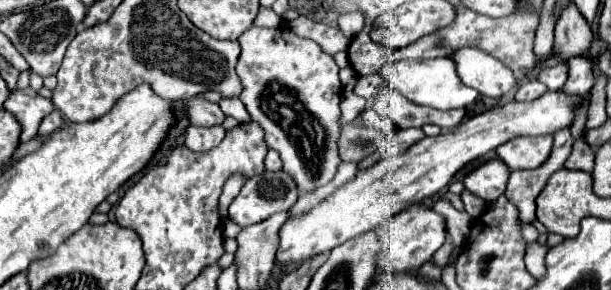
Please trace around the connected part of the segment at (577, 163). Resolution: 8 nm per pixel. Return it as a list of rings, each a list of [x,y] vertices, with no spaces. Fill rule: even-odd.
[[[579,138],[579,140],[575,140],[575,144],[573,144],[573,150],[571,150],[571,154],[569,154],[567,162],[565,162],[565,168],[591,172],[591,170],[593,170],[593,158],[595,158],[595,154],[593,154],[593,150],[589,148],[589,144],[587,144],[583,138]]]

